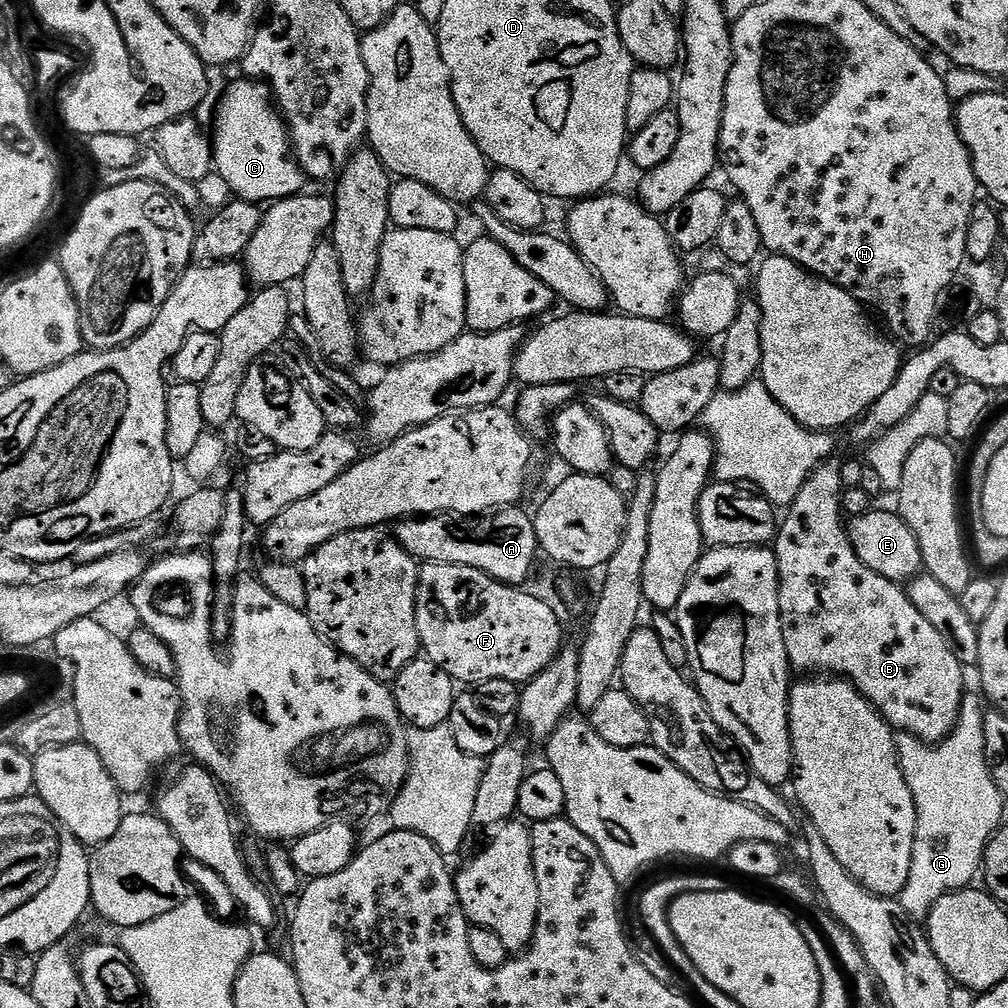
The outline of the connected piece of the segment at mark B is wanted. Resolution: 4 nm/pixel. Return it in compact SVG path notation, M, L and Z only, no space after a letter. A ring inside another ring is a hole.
M829 458L820 467L816 468L812 472L812 476L802 486L802 490L798 490L794 502L787 505L785 512L788 513L785 516L783 513L778 524L774 551L778 574L780 575L778 606L780 607L780 621L782 622L782 634L786 642L788 663L795 671L797 668L798 671L804 672L800 674L831 674L833 677L847 680L880 711L885 722L892 725L893 729L914 734L919 740L942 741L947 736L952 735L960 717L960 707L966 695L966 689L964 689L965 665L960 664L958 658L954 658L954 649L946 642L946 638L942 638L942 634L938 634L938 630L934 630L934 626L930 626L930 622L926 622L926 618L922 618L922 614L918 614L918 610L914 610L907 591L894 581L882 578L882 574L874 574L874 570L870 570L870 566L866 566L862 562L862 558L858 558L858 554L848 537L846 517L840 506L840 497L845 489L840 465L841 461L839 459Z

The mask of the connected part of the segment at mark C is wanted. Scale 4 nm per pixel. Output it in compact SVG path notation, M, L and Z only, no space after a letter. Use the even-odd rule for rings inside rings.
M240 78L237 84L225 87L216 105L212 130L214 171L224 179L235 199L264 206L303 193L307 177L294 157L288 125L274 107L269 89L263 83Z

